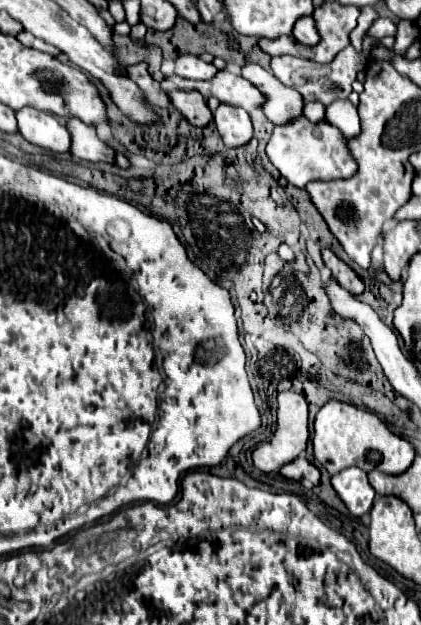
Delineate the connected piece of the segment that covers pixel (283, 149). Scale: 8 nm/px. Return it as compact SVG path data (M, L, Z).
M299 116L289 124L275 126L269 144L267 156L275 164L275 168L297 188L305 188L311 180L337 180L349 178L357 172L357 164L349 154L345 136L329 122L309 122L307 118Z

